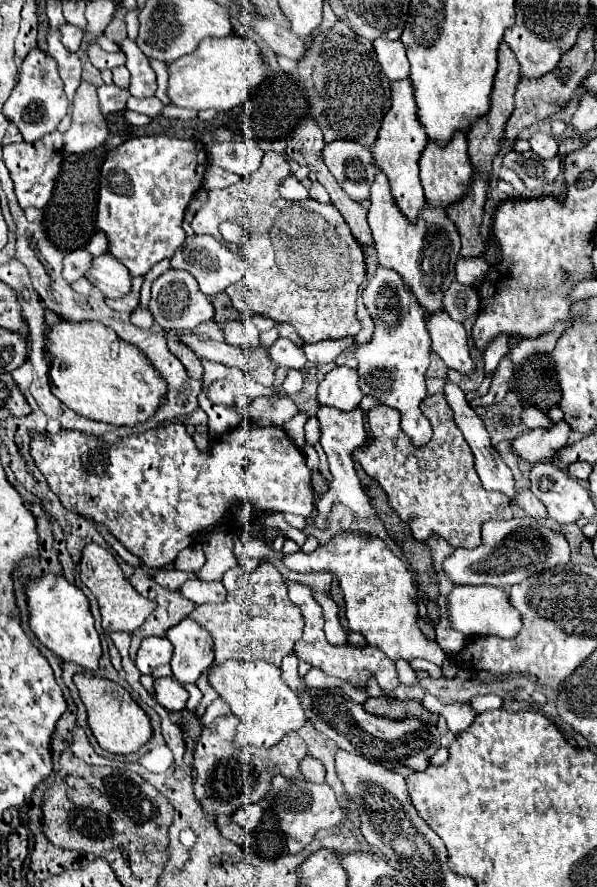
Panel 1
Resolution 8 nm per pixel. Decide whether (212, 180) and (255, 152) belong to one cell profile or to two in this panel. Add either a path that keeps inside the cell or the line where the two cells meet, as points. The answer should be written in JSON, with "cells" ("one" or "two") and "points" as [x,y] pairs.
{"cells":"two","points":[[210,164],[219,166],[220,168],[224,168],[225,170],[235,172],[236,174],[239,174],[243,179]]}

